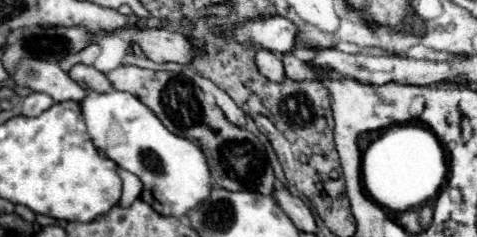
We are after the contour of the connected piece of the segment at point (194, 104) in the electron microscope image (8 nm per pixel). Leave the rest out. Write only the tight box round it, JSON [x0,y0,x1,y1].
[107,65,275,195]

